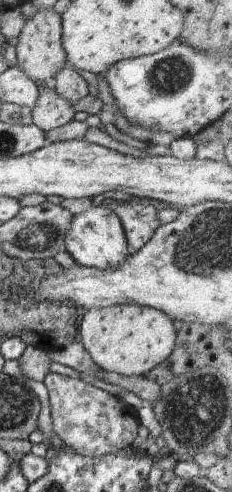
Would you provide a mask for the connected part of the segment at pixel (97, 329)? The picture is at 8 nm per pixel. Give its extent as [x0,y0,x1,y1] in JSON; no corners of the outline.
[79,304,177,376]

